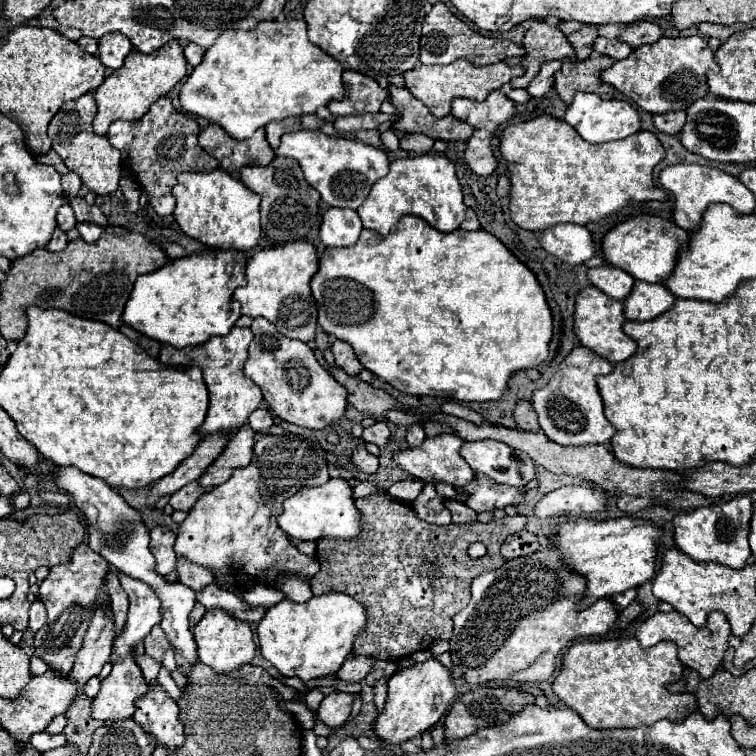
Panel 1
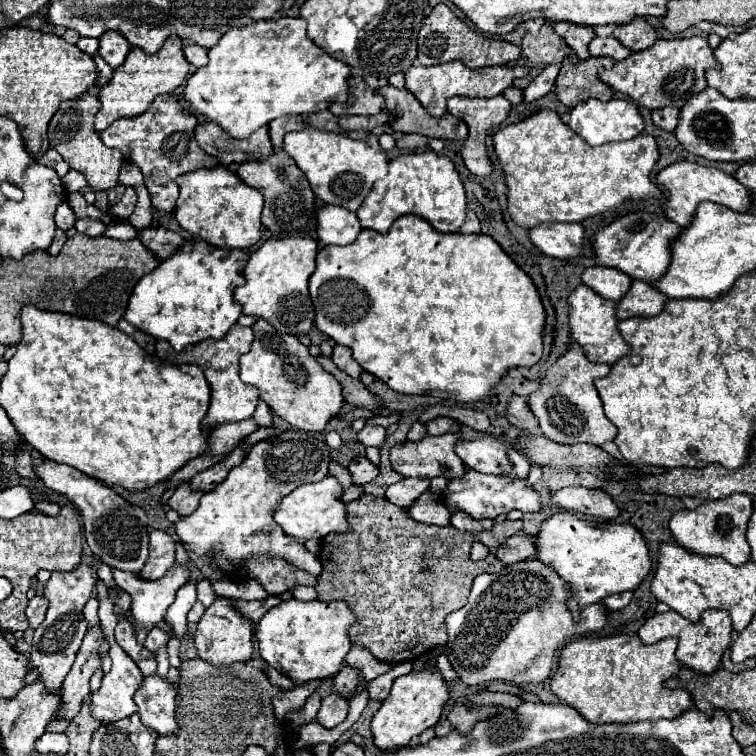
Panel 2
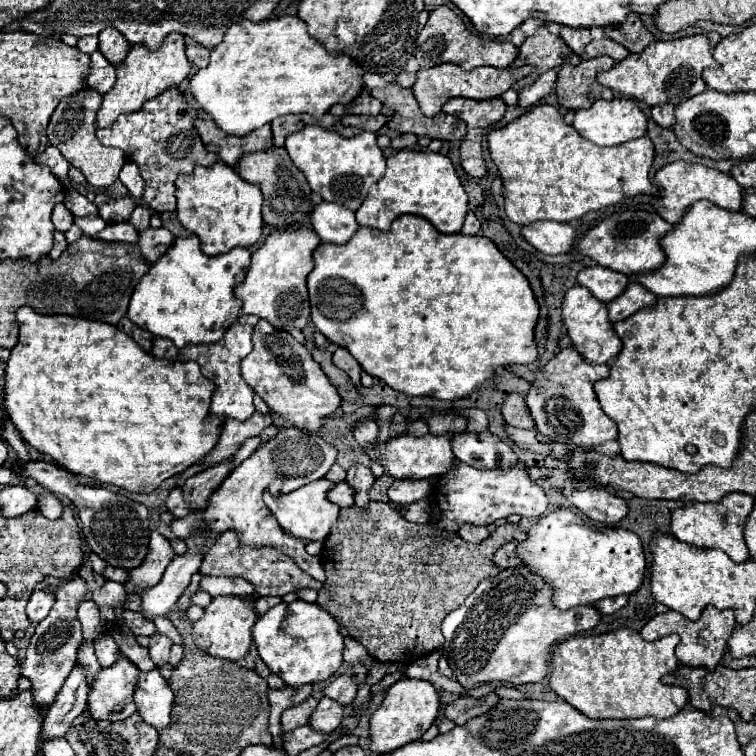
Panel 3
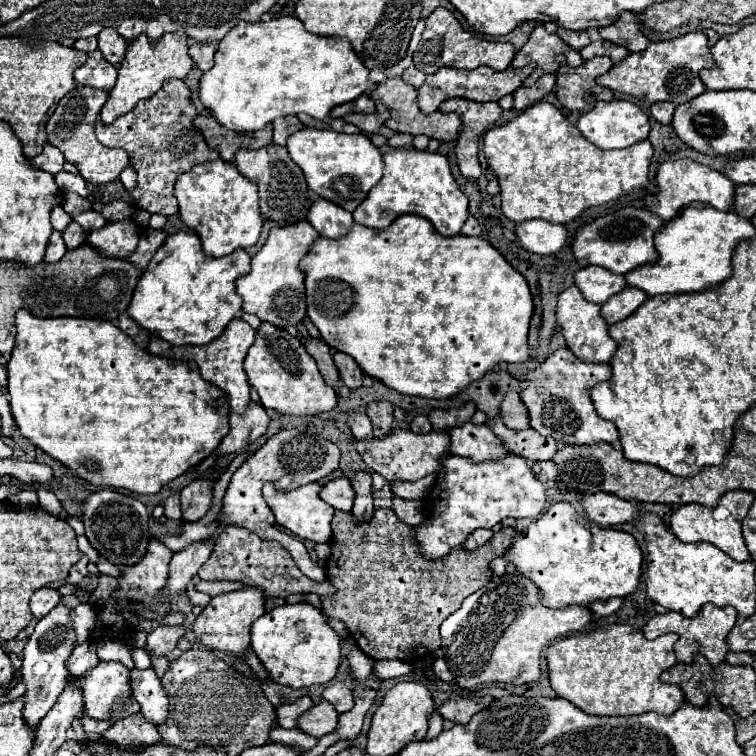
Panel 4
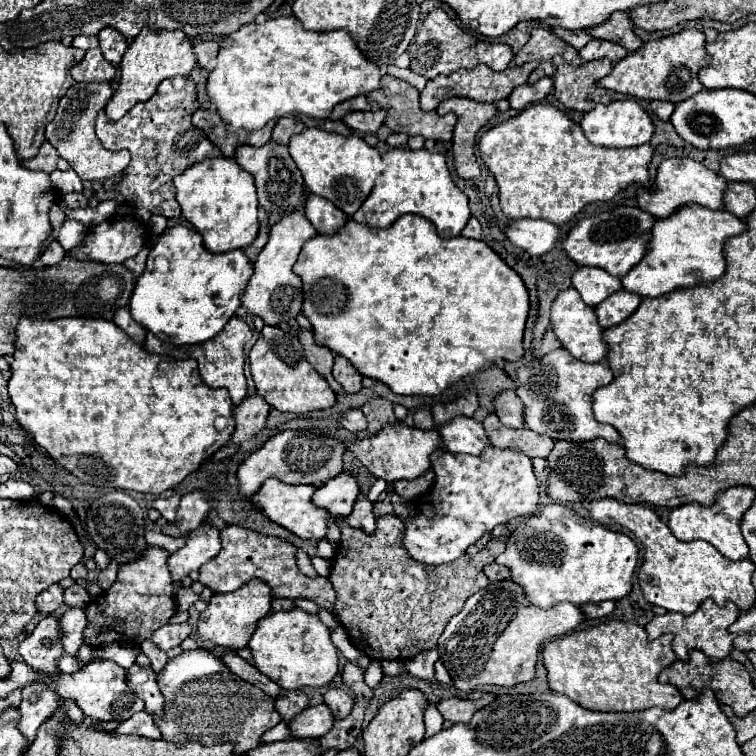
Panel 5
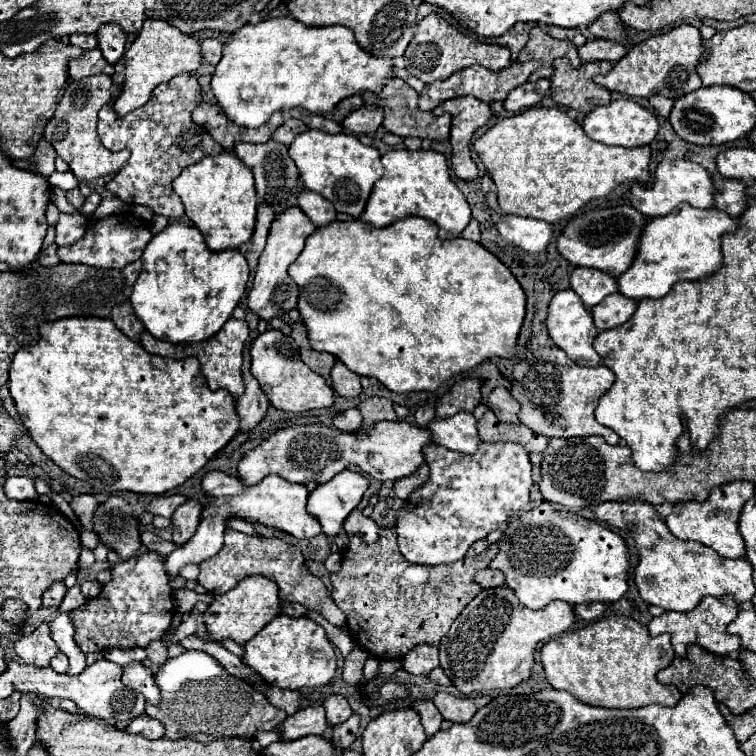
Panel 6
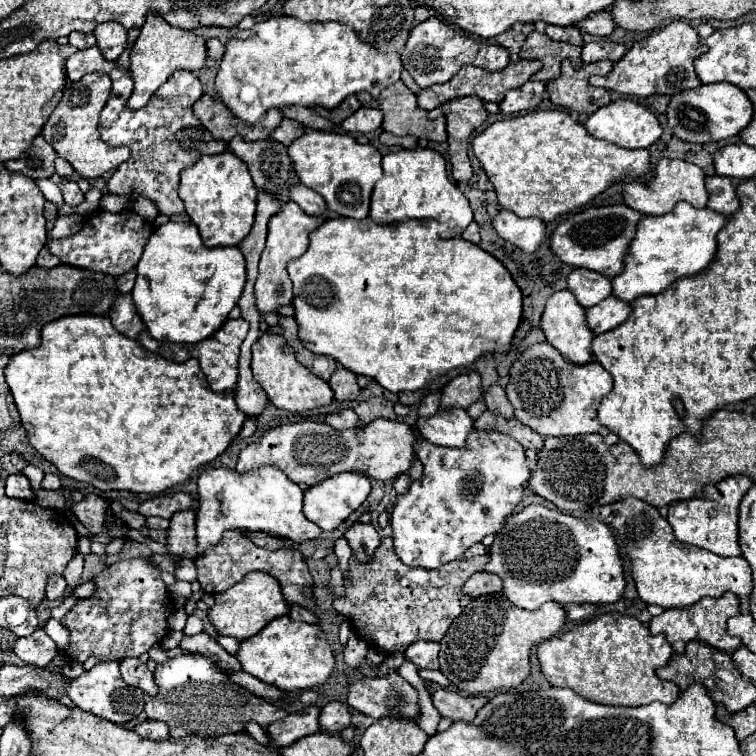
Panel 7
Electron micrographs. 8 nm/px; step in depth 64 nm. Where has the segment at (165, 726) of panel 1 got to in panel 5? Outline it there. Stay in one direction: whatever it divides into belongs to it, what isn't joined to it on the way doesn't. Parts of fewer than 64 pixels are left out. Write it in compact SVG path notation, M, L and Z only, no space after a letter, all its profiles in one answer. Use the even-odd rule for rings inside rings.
M134 664L128 670L126 676L128 686L134 690L134 694L144 700L144 710L152 716L164 716L164 696L158 688L156 682L156 672L152 668L140 668L138 664Z

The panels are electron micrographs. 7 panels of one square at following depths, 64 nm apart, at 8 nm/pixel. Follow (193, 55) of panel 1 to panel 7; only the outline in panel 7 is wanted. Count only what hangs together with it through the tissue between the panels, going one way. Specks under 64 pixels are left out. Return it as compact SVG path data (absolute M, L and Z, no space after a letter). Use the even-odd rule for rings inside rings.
M218 38L206 40L206 50L208 50L210 60L220 60L224 56L224 46L222 46L222 42Z

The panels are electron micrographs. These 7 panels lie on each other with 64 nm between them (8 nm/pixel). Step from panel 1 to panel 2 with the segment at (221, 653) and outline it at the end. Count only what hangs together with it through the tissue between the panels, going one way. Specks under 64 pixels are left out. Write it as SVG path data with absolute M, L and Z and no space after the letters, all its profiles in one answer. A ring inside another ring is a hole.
M220 598L210 608L206 608L204 616L198 622L198 628L194 632L194 646L198 650L198 658L212 666L232 666L236 662L248 662L254 652L254 626L250 620L240 616L234 606Z

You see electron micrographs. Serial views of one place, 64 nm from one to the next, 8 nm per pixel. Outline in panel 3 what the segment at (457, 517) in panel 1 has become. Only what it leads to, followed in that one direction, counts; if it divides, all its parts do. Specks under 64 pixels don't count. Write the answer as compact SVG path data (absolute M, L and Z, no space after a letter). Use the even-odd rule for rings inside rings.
M462 524L460 530L458 530L458 534L460 534L466 542L470 542L470 544L480 544L480 540L484 540L484 538L490 534L490 530L488 530L486 526Z

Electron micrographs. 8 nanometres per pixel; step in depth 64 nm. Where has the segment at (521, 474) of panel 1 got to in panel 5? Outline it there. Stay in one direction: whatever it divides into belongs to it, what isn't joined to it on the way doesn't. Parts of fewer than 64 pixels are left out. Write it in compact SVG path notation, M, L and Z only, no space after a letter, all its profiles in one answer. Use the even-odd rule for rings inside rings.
M460 416L460 420L452 420L452 424L438 428L438 432L448 452L454 452L454 454L480 456L486 448L492 446L484 426L478 424L474 418Z

